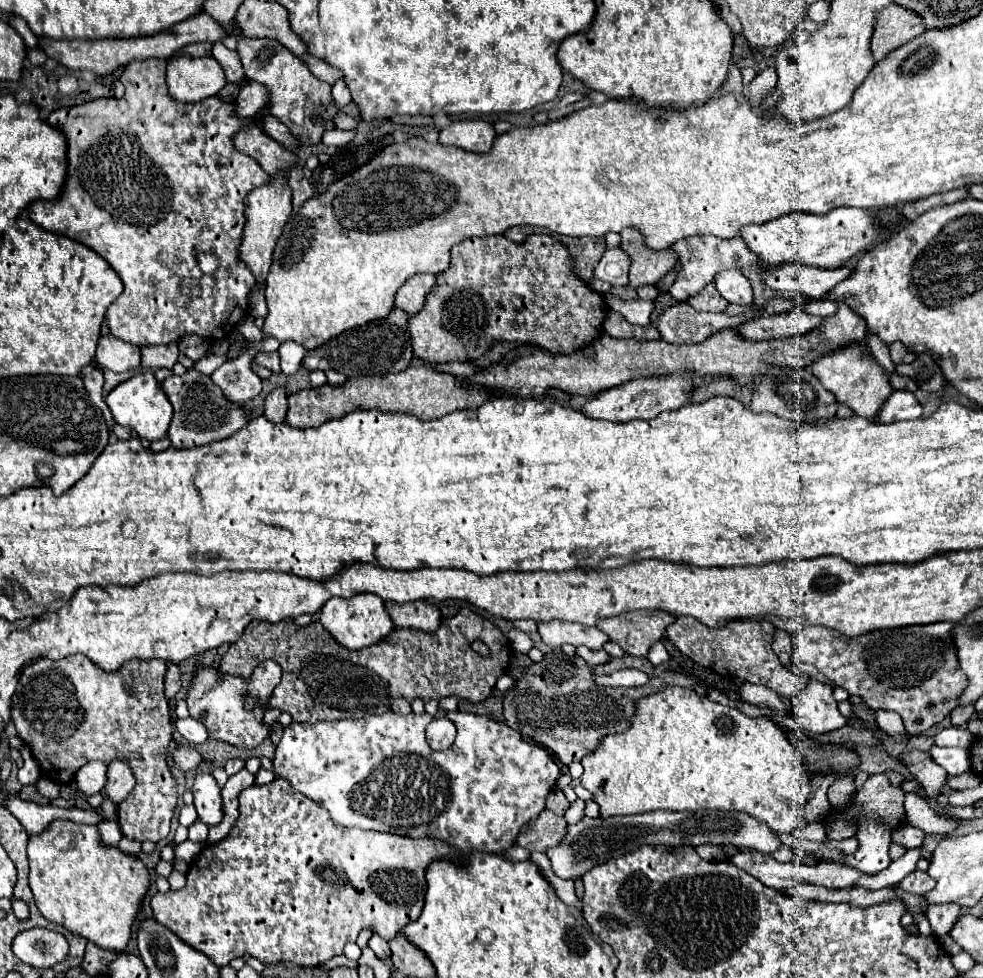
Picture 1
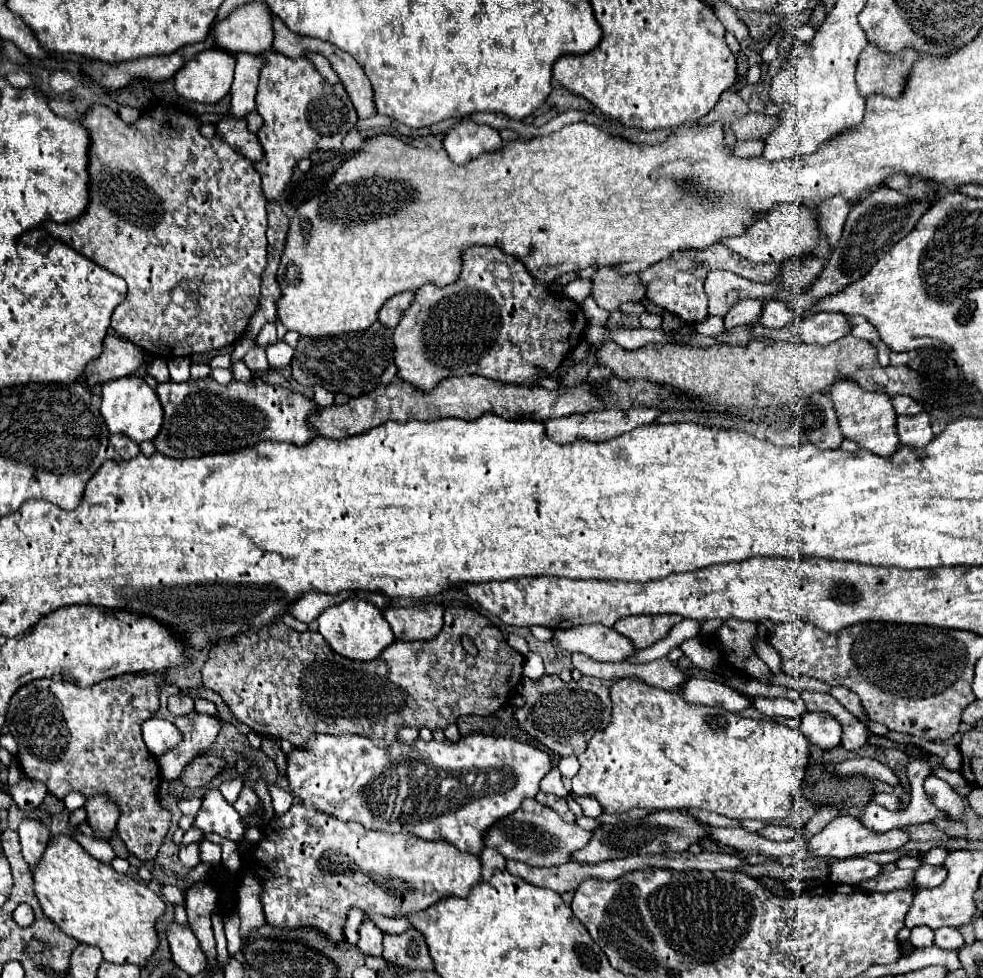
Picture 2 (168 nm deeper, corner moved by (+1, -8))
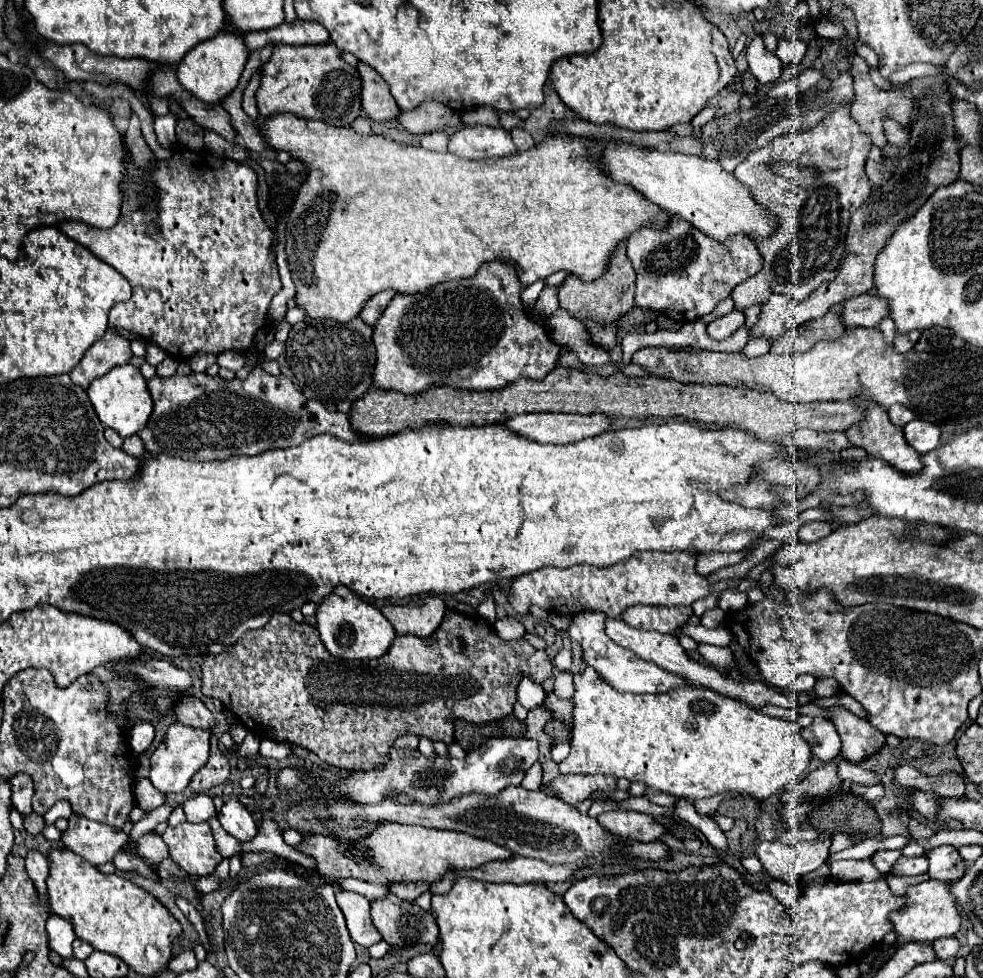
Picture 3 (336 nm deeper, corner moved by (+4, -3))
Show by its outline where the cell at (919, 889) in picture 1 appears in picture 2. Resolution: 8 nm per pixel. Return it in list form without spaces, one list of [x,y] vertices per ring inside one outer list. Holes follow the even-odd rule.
[[[921,864],[921,868],[915,872],[915,884],[919,888],[937,888],[943,884],[947,878],[945,866],[931,866],[931,864]]]

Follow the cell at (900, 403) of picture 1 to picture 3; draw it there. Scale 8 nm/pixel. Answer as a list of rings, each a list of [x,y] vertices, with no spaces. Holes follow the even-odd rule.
[[[914,419],[904,427],[904,437],[918,453],[928,453],[940,445],[940,427],[922,419]]]

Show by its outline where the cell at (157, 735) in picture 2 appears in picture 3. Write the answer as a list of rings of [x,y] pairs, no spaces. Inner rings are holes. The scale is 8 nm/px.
[[[138,721],[134,725],[134,729],[130,731],[130,749],[132,749],[132,753],[136,753],[136,755],[144,753],[152,745],[154,737],[156,737],[154,725],[150,721]]]

